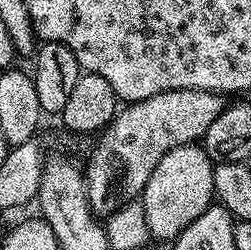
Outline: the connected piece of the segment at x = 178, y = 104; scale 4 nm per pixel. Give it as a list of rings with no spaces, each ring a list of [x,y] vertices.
[[[175,89],[122,106],[113,122],[96,136],[97,144],[89,155],[89,164],[83,167],[90,208],[98,216],[108,217],[117,208],[134,202],[164,155],[171,153],[171,149],[204,140],[211,121],[227,107],[221,99],[224,98],[215,91]]]

